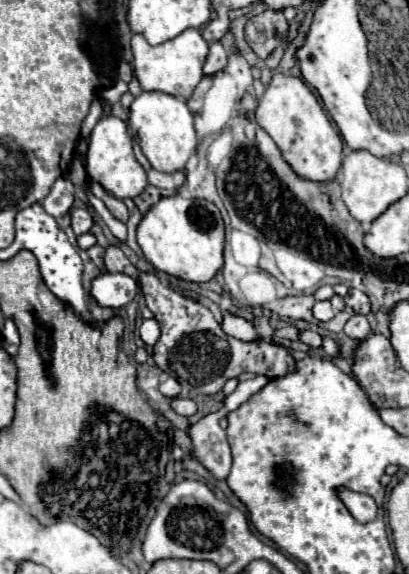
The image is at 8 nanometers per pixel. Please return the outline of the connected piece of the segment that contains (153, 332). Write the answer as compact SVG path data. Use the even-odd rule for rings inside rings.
M146 319L146 321L140 325L140 339L142 339L148 347L152 347L152 345L158 341L158 337L160 337L160 327L158 327L156 319Z

